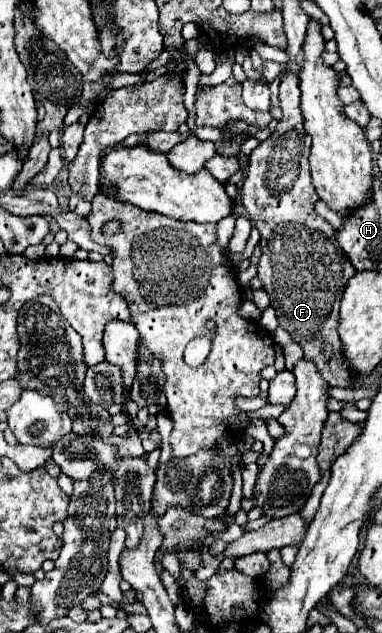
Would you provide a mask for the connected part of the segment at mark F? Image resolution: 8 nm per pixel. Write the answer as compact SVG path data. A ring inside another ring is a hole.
M287 70L279 84L283 118L277 122L275 132L251 152L247 178L243 180L239 194L251 224L261 234L257 276L271 298L279 326L285 328L291 340L303 348L305 360L317 366L321 378L329 386L353 388L357 374L349 368L343 356L337 320L343 290L357 270L353 268L349 256L341 252L335 240L335 228L313 210L319 196L311 184L311 140L303 128L299 96L301 90L297 86L297 74Z

